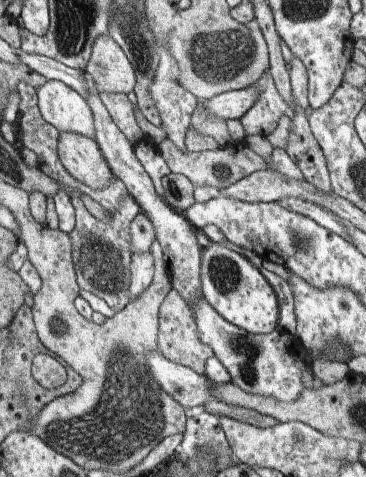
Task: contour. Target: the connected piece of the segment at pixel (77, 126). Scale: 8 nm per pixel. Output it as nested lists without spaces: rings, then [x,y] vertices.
[[[46,81],[37,88],[37,104],[42,118],[59,132],[96,138],[94,116],[88,102],[62,81]]]

